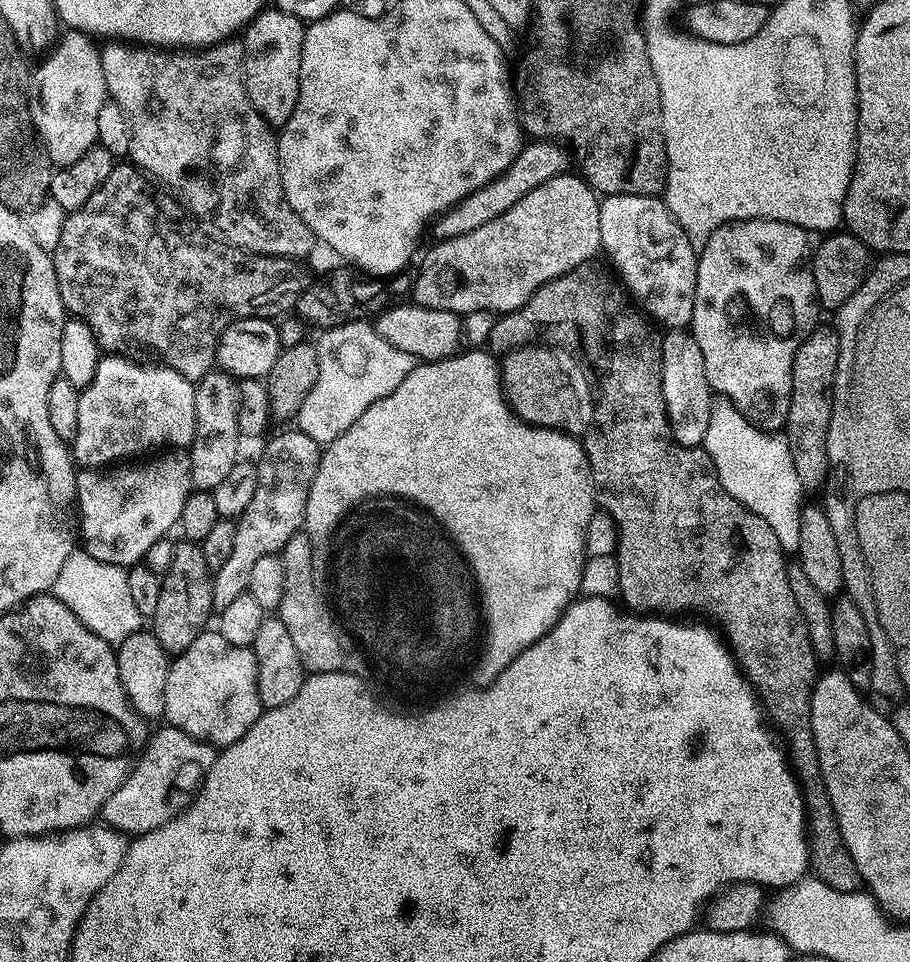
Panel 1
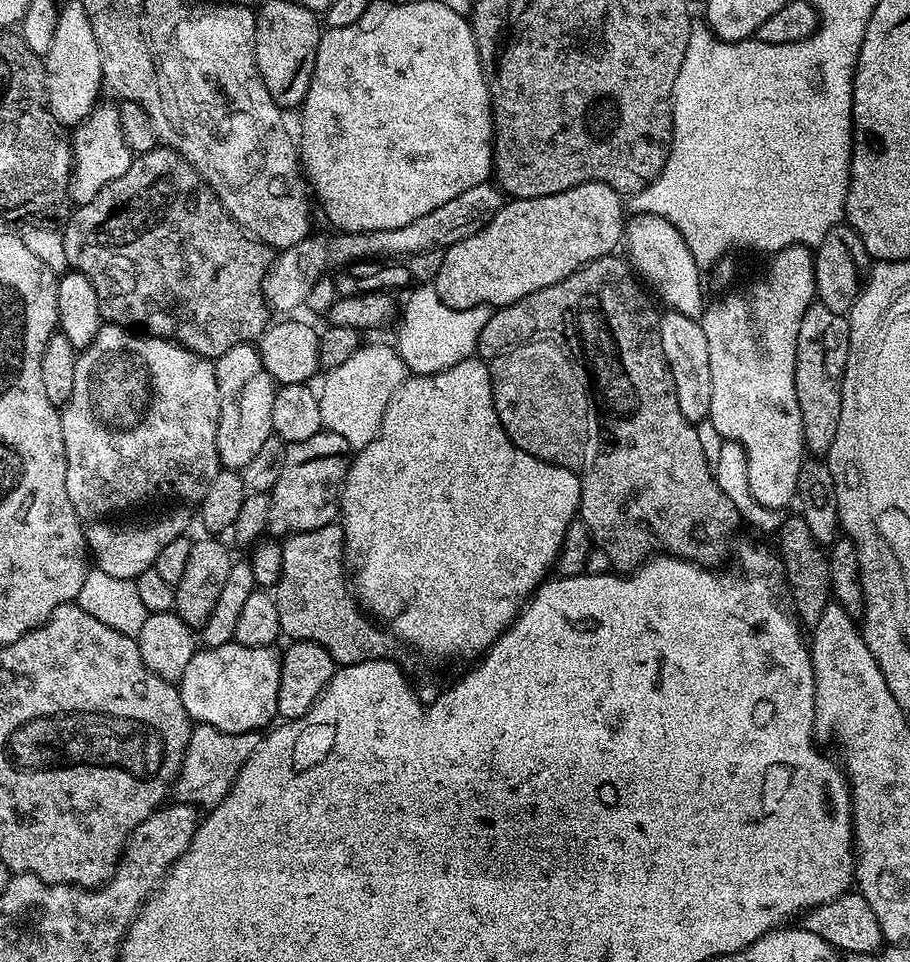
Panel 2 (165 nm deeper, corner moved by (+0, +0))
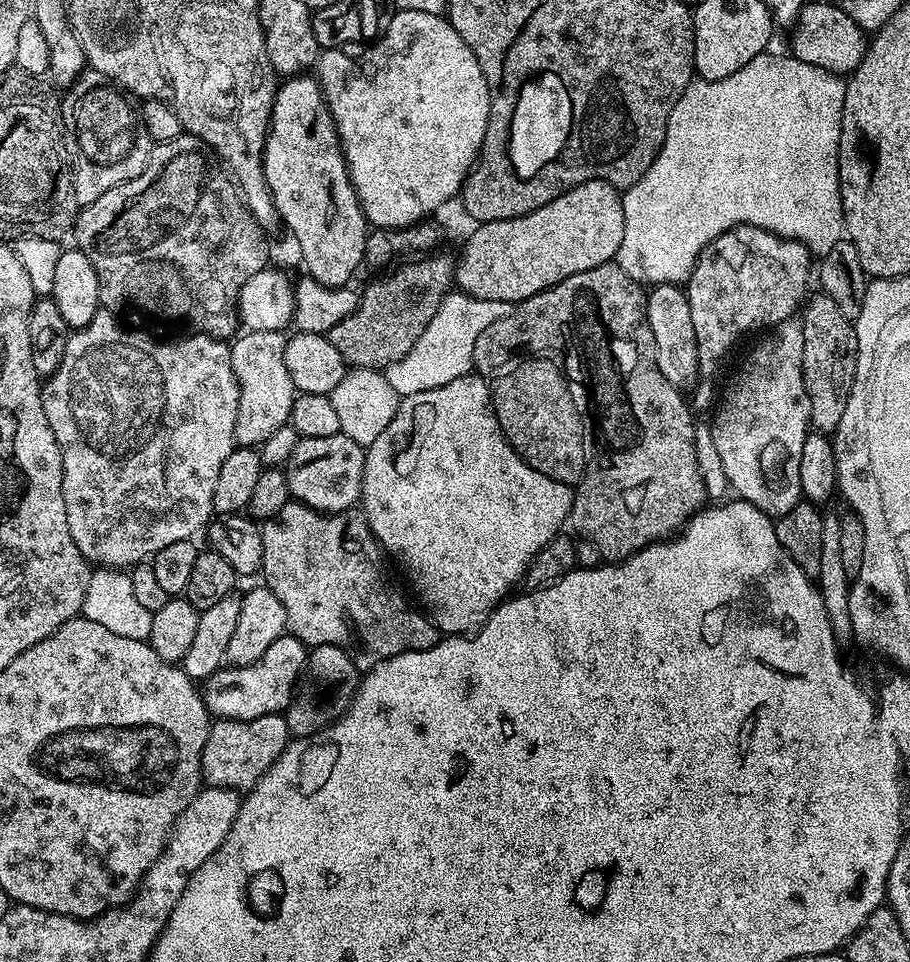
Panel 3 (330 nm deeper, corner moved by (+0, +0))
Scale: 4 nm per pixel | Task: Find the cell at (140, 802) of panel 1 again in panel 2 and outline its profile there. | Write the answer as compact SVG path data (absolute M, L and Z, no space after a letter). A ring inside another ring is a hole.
M196 724L188 740L188 749L176 776L174 796L179 803L191 804L200 810L211 810L226 798L238 778L242 766L258 750L262 736L254 732L223 732L209 724Z

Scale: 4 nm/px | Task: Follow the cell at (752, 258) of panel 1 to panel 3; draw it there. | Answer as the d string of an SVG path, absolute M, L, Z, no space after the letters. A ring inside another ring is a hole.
M789 318L779 325L780 336L768 336L748 352L744 365L732 380L732 392L720 400L720 409L712 420L712 444L737 497L750 502L769 518L779 518L801 503L798 462L802 462L802 446L810 435L810 398L806 394L802 366L801 325Z

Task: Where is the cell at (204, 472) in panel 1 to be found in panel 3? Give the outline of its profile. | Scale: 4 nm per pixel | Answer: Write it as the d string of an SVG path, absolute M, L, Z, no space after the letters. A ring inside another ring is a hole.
M248 330L243 334L237 335L228 349L230 366L240 391L236 415L236 442L240 446L263 446L266 438L274 434L274 430L285 427L289 421L292 402L298 393L290 382L290 374L284 365L285 333Z

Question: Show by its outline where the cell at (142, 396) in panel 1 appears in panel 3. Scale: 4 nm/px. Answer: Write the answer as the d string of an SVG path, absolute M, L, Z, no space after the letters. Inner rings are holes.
M107 310L94 314L86 327L75 333L74 340L80 344L88 344L77 356L65 355L64 361L55 376L46 384L44 409L50 422L50 430L54 430L54 438L60 447L64 463L62 478L62 494L66 502L66 522L70 522L70 534L74 534L74 542L78 550L82 550L85 560L96 566L116 566L122 559L128 566L135 565L138 557L136 551L148 551L154 554L162 550L162 546L171 546L174 542L192 540L195 532L205 527L213 519L212 503L214 502L214 486L218 482L218 474L222 470L222 462L237 447L236 415L238 414L238 386L230 366L229 345L222 340L214 340L211 336L188 334L185 340L172 340L169 344L159 344L148 336L139 336L136 332L127 332L119 324L117 317Z

